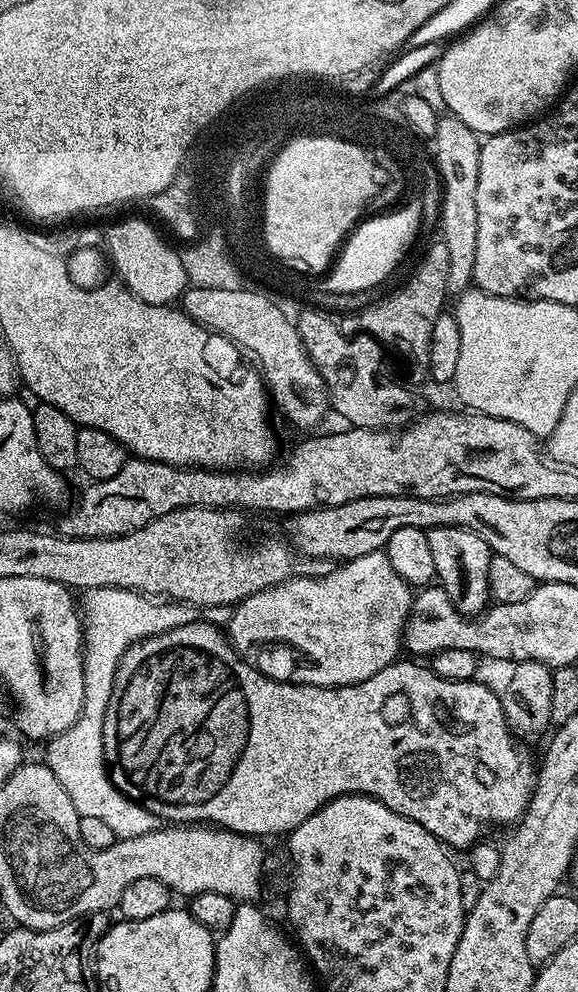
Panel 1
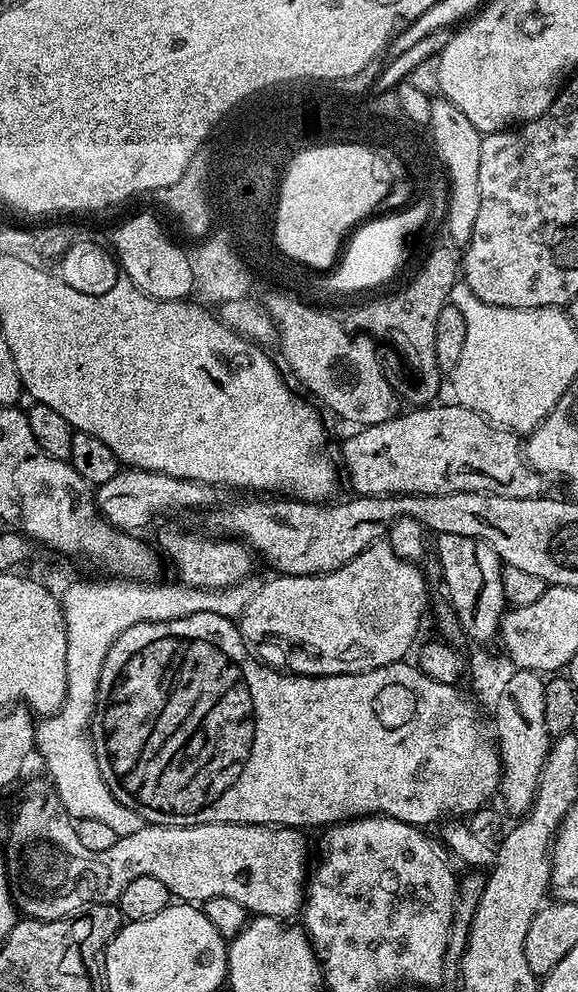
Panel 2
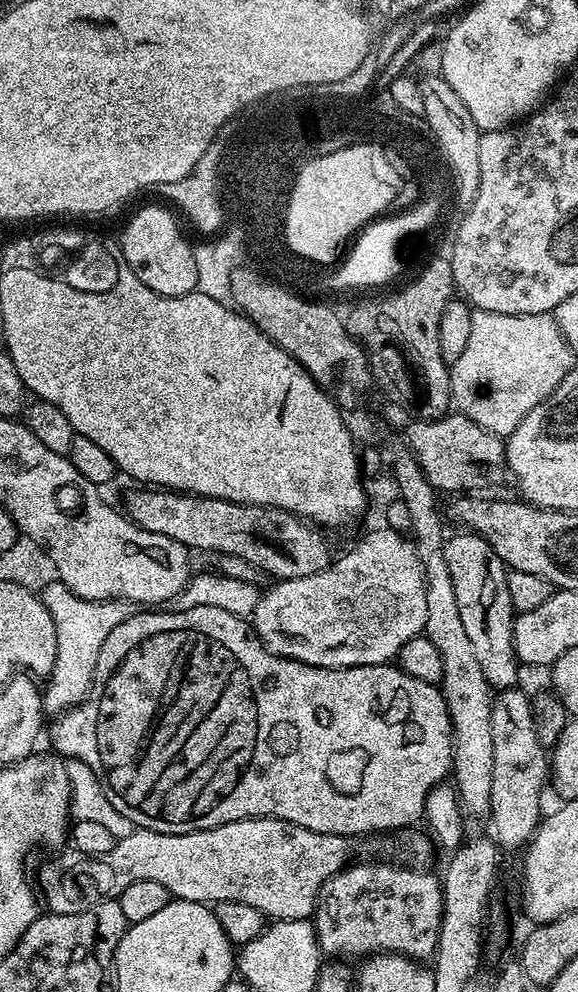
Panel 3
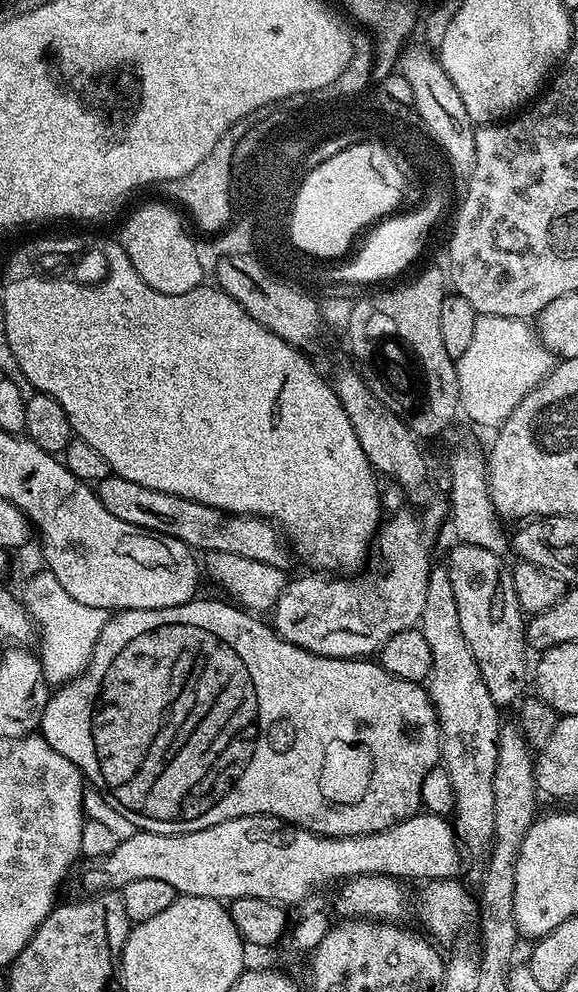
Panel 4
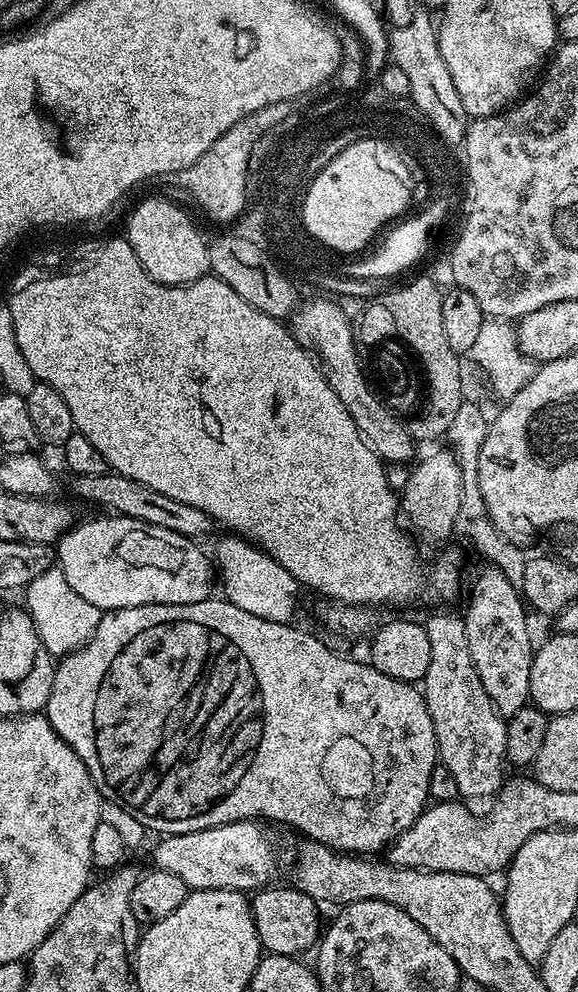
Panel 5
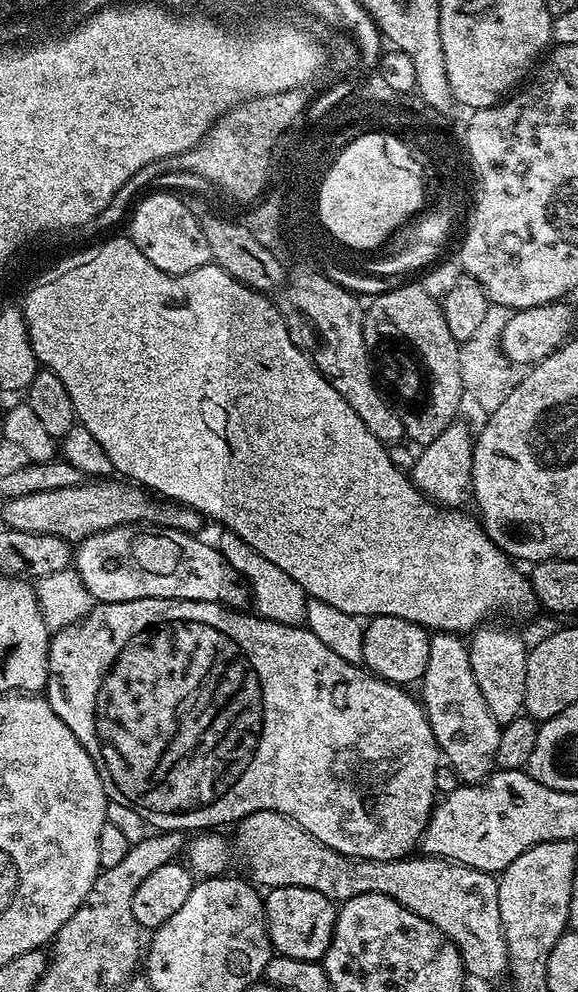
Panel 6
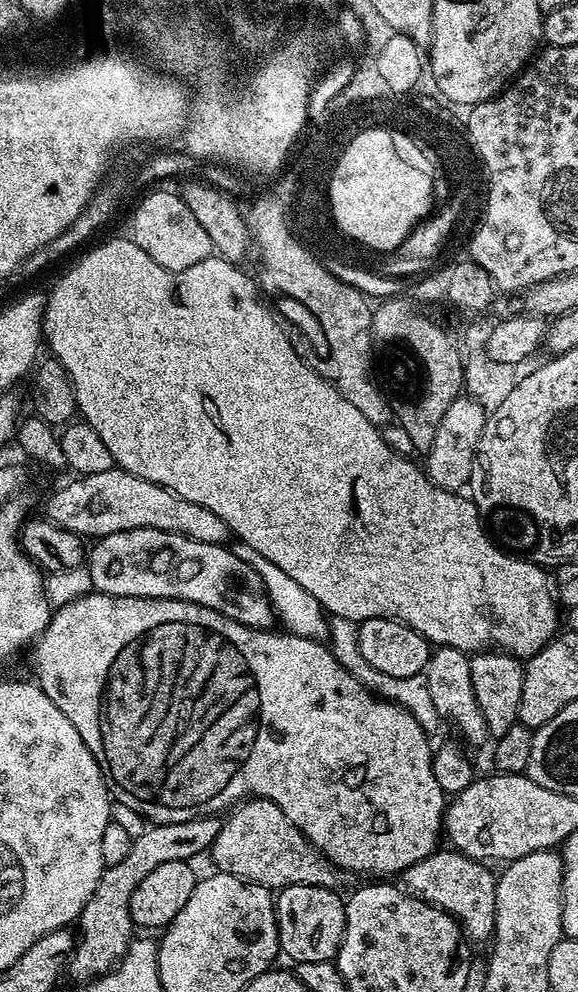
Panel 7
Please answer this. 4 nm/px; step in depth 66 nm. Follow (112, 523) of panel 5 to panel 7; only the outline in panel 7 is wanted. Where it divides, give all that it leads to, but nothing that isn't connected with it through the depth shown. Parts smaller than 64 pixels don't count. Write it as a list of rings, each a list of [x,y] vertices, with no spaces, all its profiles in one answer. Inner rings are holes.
[[[135,528],[99,537],[91,545],[86,567],[95,591],[115,596],[154,596],[189,600],[221,612],[251,628],[271,629],[274,613],[262,578],[223,544],[203,544],[162,530]]]

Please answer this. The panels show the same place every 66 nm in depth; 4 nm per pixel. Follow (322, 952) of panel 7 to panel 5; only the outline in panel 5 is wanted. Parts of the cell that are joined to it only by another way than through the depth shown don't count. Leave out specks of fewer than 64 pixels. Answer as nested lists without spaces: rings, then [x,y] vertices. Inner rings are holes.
[[[265,886],[251,897],[252,917],[254,930],[258,930],[261,949],[265,953],[273,952],[283,956],[299,957],[300,952],[315,949],[322,935],[320,912],[317,901],[295,886],[289,888],[276,888]],[[256,896],[256,897],[255,897]],[[317,908],[317,909],[316,909]]]

